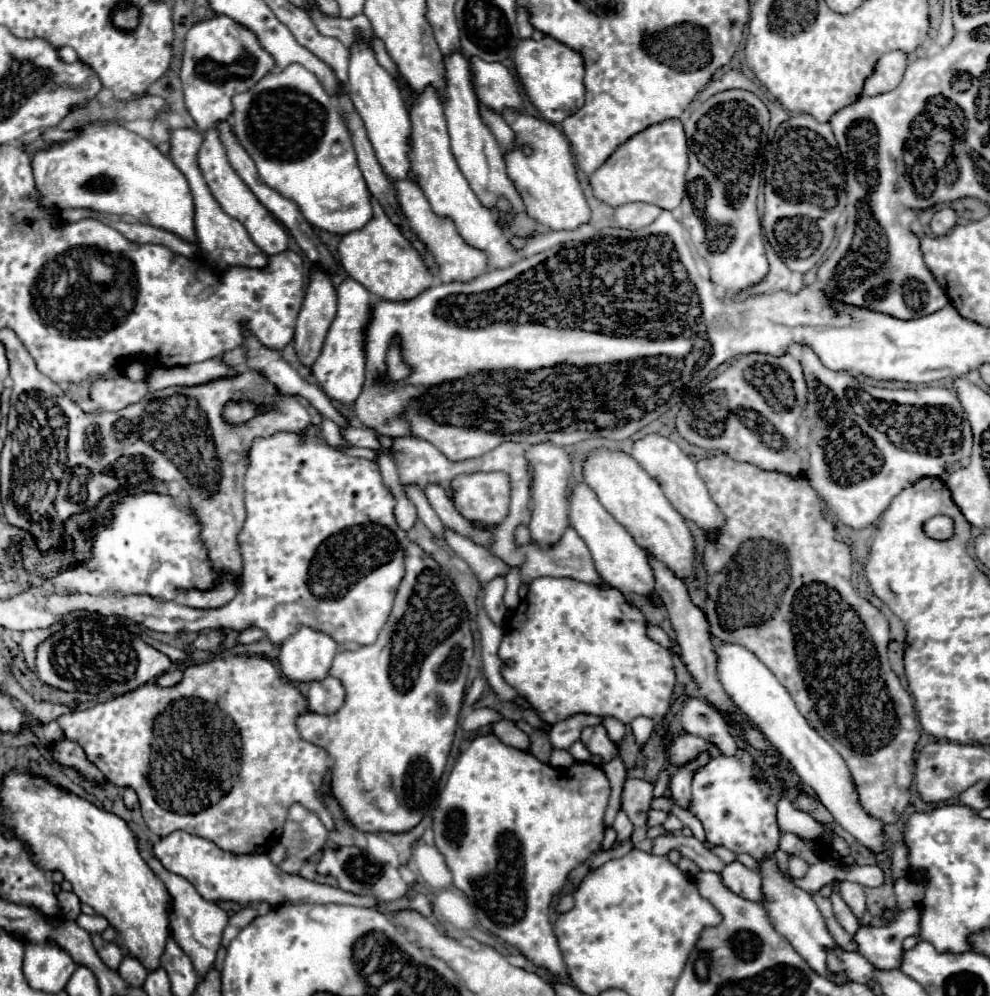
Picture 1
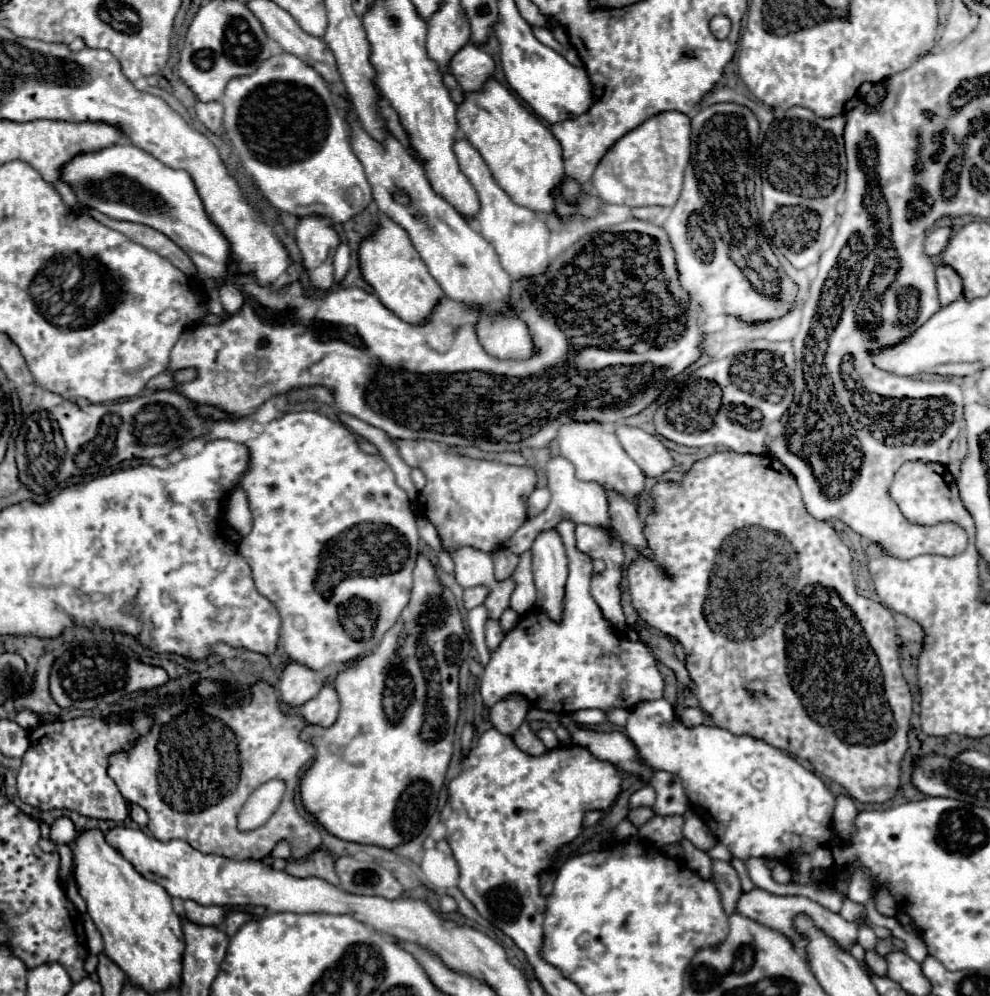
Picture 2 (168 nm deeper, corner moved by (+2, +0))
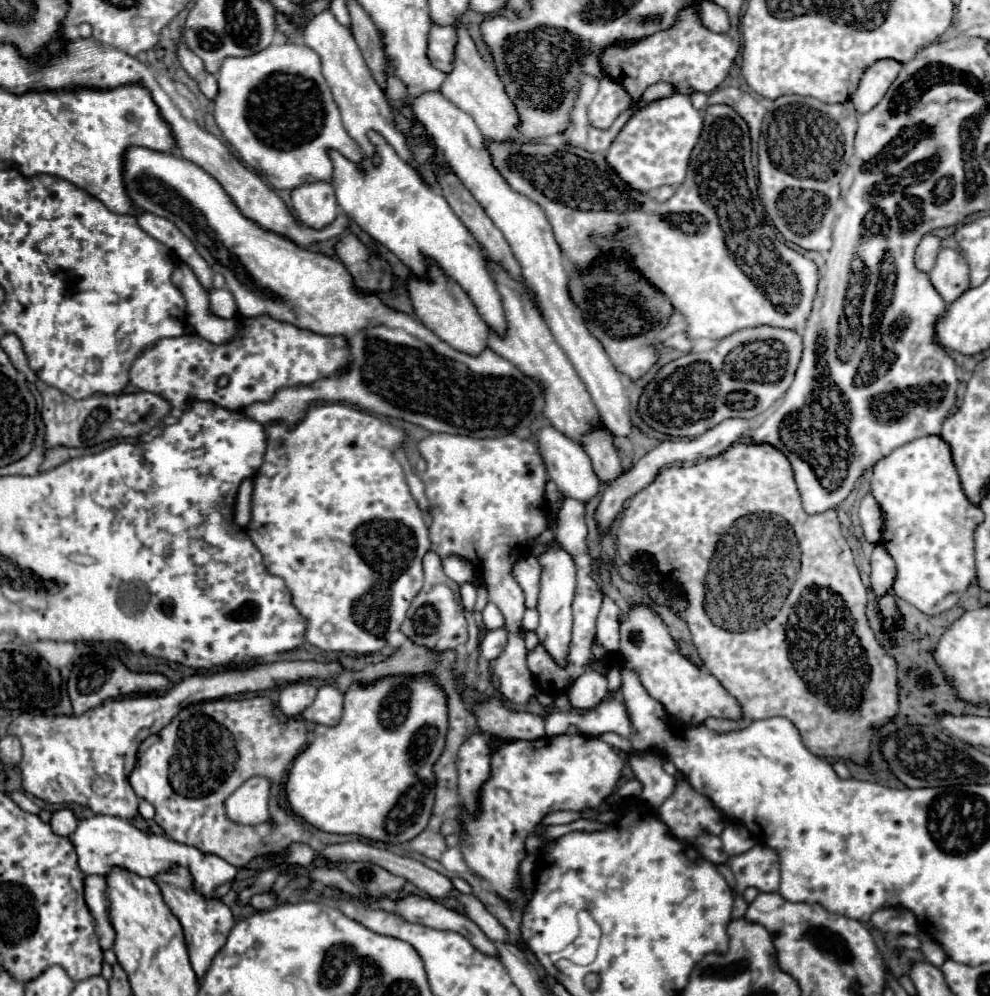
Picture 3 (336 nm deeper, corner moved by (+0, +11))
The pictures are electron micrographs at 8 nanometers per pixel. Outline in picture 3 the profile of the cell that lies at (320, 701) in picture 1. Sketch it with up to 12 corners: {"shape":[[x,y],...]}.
{"shape":[[319,688],[315,702],[301,716],[335,726],[343,716],[343,692]]}

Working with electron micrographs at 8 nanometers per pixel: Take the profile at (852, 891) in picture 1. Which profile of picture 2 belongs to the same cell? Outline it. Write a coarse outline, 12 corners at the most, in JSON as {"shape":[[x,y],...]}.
{"shape":[[875,949],[865,951],[865,961],[877,975],[887,971],[885,959]]}

